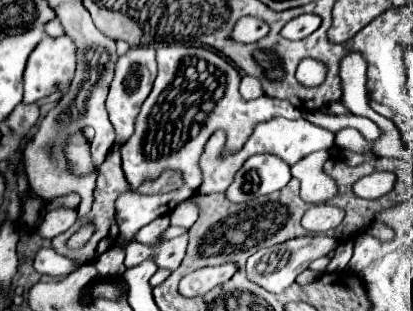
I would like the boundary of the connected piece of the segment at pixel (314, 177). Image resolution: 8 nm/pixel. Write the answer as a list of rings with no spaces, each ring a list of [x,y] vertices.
[[[328,151],[310,153],[292,165],[292,175],[300,179],[300,197],[306,203],[324,203],[337,193],[335,181],[324,171],[324,163],[330,159]]]

